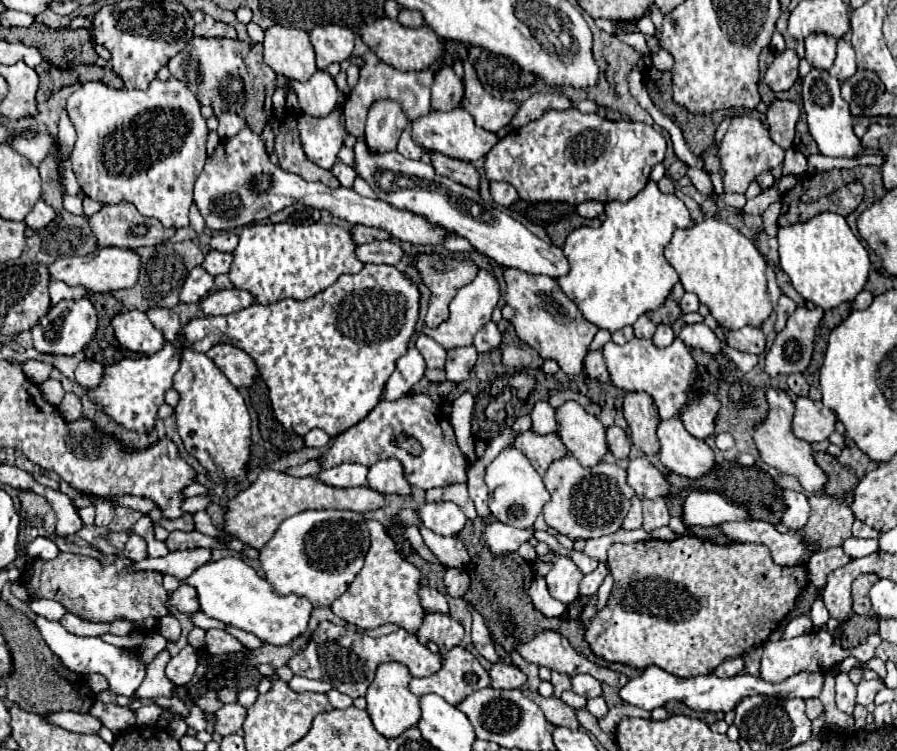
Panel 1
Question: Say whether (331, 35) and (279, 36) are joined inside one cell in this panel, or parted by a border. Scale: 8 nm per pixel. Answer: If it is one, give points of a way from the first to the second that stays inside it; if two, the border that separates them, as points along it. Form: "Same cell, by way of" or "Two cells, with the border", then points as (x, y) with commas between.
Two cells, with the border (309, 33), (310, 42), (312, 43), (312, 46), (315, 50), (316, 64), (319, 69)

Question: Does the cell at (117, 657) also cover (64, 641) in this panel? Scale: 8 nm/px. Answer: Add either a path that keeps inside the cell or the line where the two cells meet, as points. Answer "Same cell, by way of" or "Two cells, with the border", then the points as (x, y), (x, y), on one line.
Same cell, by way of (91, 650)

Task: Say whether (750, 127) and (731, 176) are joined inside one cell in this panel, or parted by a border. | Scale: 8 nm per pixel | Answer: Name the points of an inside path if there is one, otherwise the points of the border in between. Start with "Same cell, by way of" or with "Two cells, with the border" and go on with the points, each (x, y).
Same cell, by way of (742, 149)

